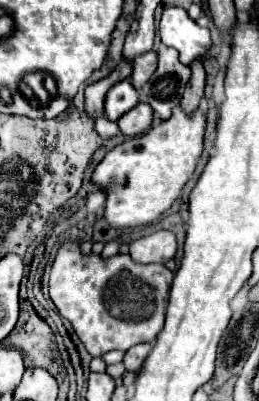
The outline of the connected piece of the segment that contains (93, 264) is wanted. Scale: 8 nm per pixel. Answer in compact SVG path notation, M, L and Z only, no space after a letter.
M66 239L60 249L56 251L56 257L52 261L52 271L48 279L48 293L54 301L58 313L70 321L74 327L78 339L84 343L86 351L92 357L102 357L104 353L112 349L128 351L130 347L138 343L152 343L160 329L164 327L164 313L168 303L168 293L172 285L172 271L164 265L150 263L150 265L138 265L134 261L124 261L124 255L114 257L100 257L100 255L82 255L78 241Z

